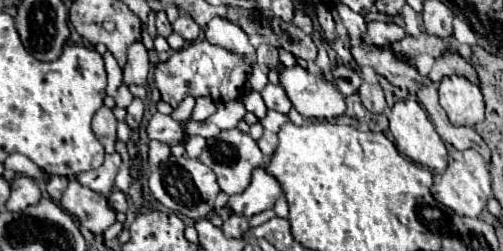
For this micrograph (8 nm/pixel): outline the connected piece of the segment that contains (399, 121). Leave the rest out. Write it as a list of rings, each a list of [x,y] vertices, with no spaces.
[[[417,100],[397,102],[391,108],[391,114],[389,114],[389,128],[391,128],[391,134],[395,138],[395,146],[401,154],[405,154],[413,162],[417,162],[425,168],[431,168],[439,174],[445,172],[445,168],[447,168],[447,148],[445,148],[443,140],[439,138],[439,134],[435,132],[435,126],[431,124],[427,112],[423,110],[423,106]]]

